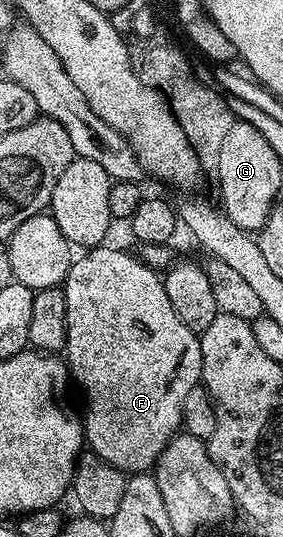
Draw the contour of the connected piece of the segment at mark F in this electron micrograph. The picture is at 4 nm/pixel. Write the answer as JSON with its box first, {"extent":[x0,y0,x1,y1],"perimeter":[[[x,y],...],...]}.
{"extent":[64,244,202,475],"perimeter":[[[103,244],[90,249],[73,259],[70,263],[70,271],[64,283],[66,291],[66,303],[68,304],[68,336],[66,337],[66,349],[64,361],[70,367],[70,376],[75,383],[82,385],[86,393],[86,414],[84,410],[84,442],[87,447],[98,457],[103,458],[108,464],[112,464],[118,470],[127,475],[141,474],[149,471],[157,463],[164,448],[175,434],[179,433],[182,424],[182,409],[184,399],[192,388],[196,388],[202,381],[202,357],[200,356],[199,335],[176,316],[176,308],[172,308],[172,300],[168,300],[165,281],[160,277],[159,271],[153,266],[146,265],[141,257],[125,254],[122,250],[113,250],[110,244]]]}

